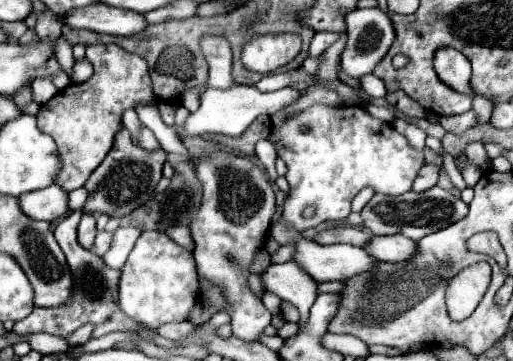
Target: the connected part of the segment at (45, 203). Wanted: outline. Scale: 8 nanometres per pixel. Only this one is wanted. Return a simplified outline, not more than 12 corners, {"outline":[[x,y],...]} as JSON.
{"outline":[[59,185],[17,197],[21,211],[37,221],[55,221],[67,209]]}

